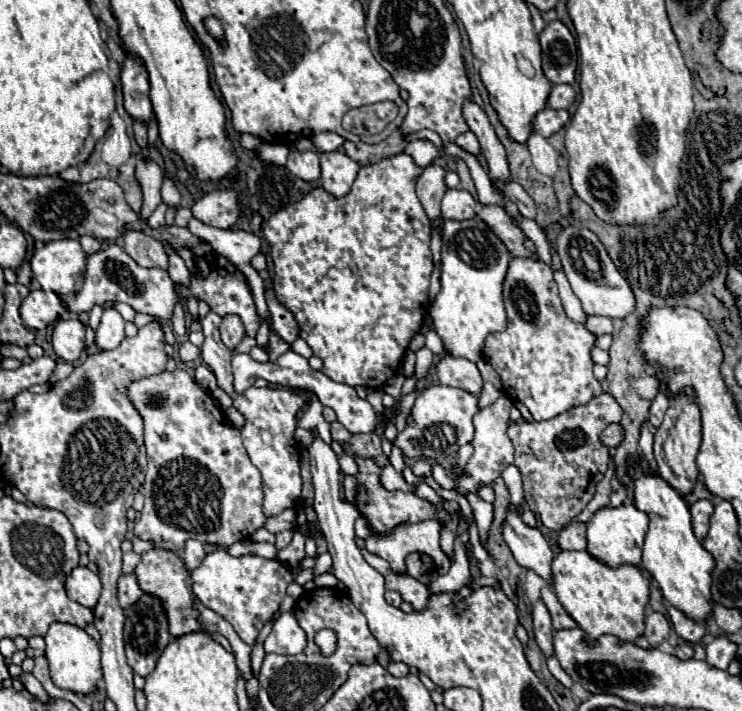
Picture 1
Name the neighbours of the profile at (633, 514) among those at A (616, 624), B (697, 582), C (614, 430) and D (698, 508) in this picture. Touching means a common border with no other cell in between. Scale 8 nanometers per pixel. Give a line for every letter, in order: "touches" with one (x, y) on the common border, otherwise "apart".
A: touches (608, 565)
B: touches (645, 532)
C: apart
D: apart

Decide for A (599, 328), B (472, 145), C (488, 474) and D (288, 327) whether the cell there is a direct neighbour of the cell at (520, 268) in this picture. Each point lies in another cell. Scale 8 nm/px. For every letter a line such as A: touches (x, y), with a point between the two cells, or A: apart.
A: touches (589, 330)
B: apart
C: touches (509, 398)
D: apart

